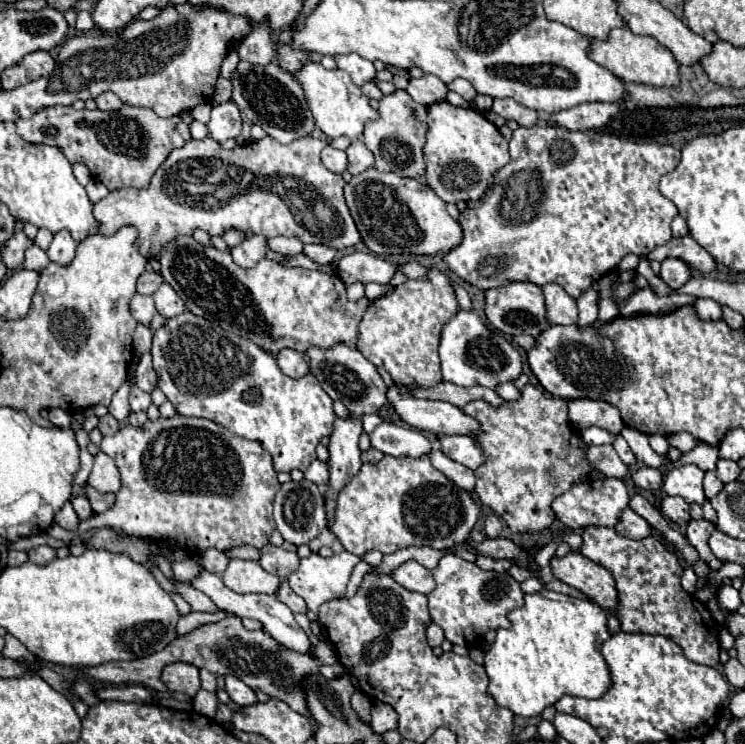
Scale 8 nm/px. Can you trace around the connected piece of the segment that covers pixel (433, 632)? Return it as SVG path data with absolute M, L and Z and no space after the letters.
M431 621L431 623L427 625L427 641L429 641L431 647L437 647L437 645L441 645L441 643L445 641L443 629L441 629L435 621Z

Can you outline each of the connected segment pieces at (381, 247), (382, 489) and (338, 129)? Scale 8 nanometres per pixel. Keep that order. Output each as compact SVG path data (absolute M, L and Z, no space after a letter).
M371 167L347 183L345 199L363 243L377 255L449 253L463 239L459 221L447 213L443 199L437 197L421 179L379 173Z
M385 455L375 465L365 463L341 489L331 531L349 553L359 557L373 549L395 553L411 545L447 549L467 541L477 517L479 509L471 495L437 471L429 457L407 459Z
M307 61L299 71L293 73L295 79L301 83L307 105L313 113L315 125L329 137L335 139L339 135L345 135L349 139L357 139L363 133L363 125L371 119L377 119L377 111L371 109L369 99L361 93L361 89L351 81L351 77L341 71L327 71L321 63L315 61Z

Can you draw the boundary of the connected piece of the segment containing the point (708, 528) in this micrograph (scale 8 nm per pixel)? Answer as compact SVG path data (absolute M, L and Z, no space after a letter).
M705 519L689 521L689 527L687 527L687 539L689 539L689 543L697 549L699 557L701 557L711 569L719 569L721 563L719 563L719 559L711 553L709 545L707 545L707 541L709 541L709 537L711 537L713 531L715 531L715 525L709 523L709 521L705 521Z

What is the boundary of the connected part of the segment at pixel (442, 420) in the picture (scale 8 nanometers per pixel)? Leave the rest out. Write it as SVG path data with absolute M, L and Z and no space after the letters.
M401 383L387 387L387 401L407 425L419 431L435 435L471 435L479 431L479 423L465 415L459 407L447 401L417 399L411 395L409 387Z

